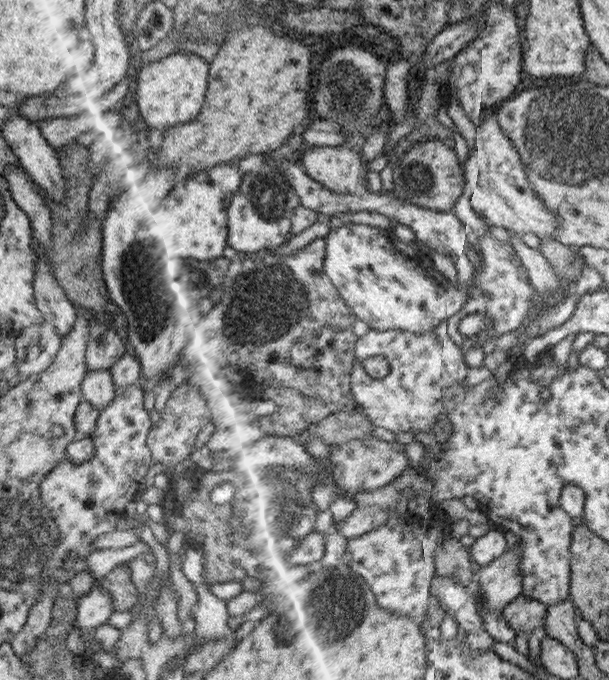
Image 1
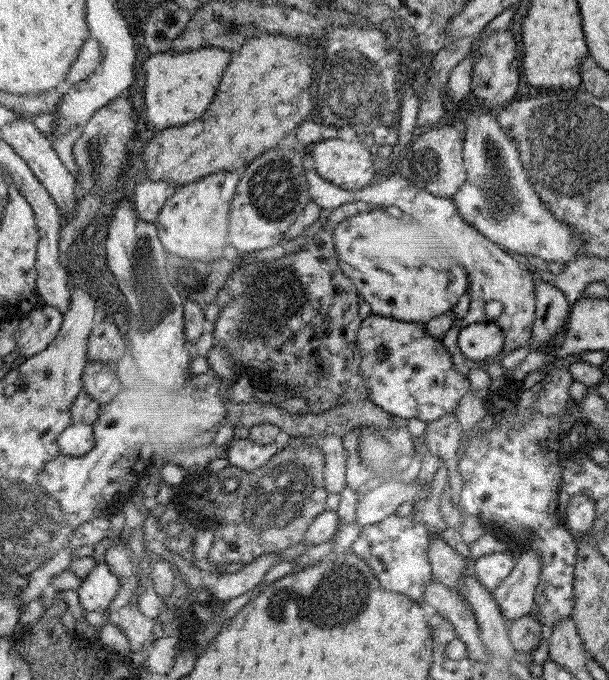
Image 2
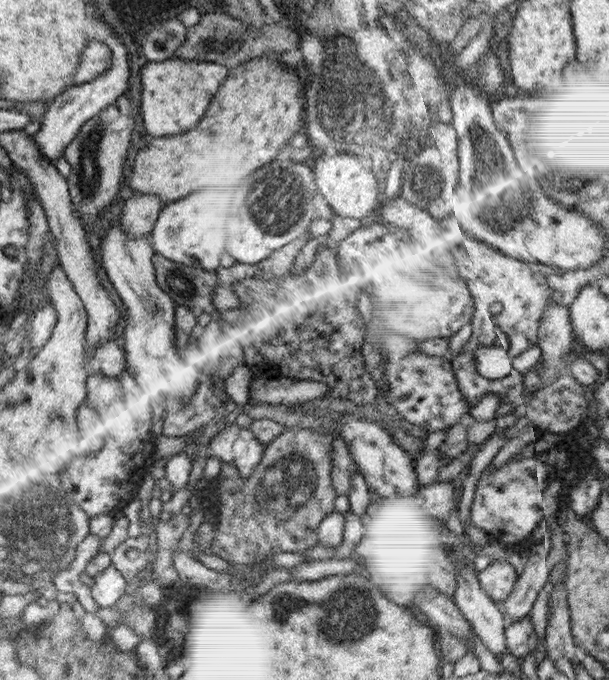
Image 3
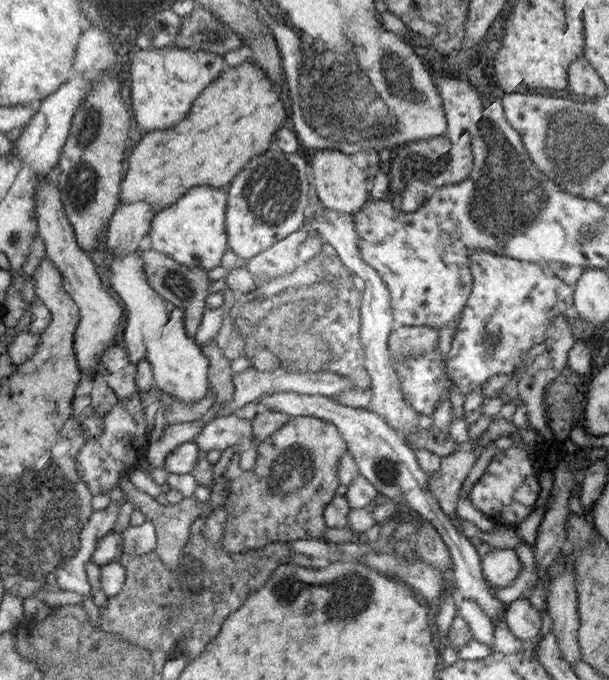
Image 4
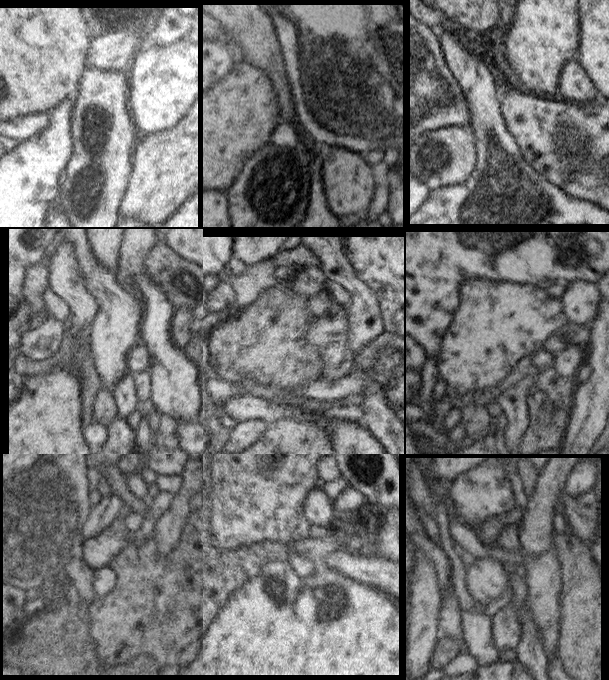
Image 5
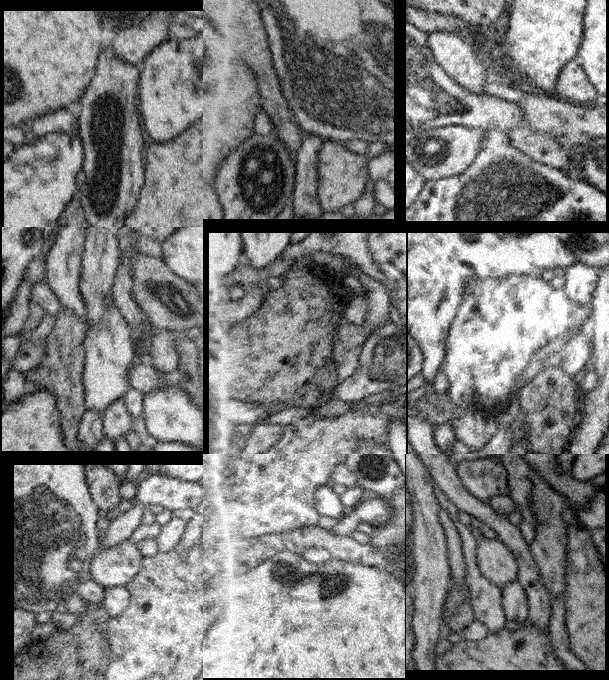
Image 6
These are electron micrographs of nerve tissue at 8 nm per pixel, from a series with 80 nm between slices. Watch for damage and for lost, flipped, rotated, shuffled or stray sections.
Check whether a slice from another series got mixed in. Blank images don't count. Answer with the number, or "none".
none

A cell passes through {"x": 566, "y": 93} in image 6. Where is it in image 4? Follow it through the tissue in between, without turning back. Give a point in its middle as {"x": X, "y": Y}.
{"x": 583, "y": 79}

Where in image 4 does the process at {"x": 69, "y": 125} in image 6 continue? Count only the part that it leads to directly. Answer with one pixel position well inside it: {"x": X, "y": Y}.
{"x": 1, "y": 119}

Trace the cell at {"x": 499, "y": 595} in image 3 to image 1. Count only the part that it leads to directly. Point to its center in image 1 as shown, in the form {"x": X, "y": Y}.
{"x": 492, "y": 546}

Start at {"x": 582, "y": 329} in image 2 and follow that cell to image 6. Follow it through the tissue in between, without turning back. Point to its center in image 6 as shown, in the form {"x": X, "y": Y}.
{"x": 581, "y": 281}

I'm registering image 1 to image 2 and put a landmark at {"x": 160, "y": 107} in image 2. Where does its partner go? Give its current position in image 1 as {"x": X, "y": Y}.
{"x": 152, "y": 107}

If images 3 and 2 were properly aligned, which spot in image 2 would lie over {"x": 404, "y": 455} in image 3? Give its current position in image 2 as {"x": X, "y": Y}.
{"x": 398, "y": 449}

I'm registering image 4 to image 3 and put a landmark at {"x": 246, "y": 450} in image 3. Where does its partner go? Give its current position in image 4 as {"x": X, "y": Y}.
{"x": 249, "y": 442}

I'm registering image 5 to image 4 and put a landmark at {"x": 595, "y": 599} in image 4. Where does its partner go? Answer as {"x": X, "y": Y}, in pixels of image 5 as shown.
{"x": 578, "y": 610}

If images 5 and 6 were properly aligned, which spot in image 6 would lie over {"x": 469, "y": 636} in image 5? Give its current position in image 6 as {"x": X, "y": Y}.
{"x": 479, "y": 606}

